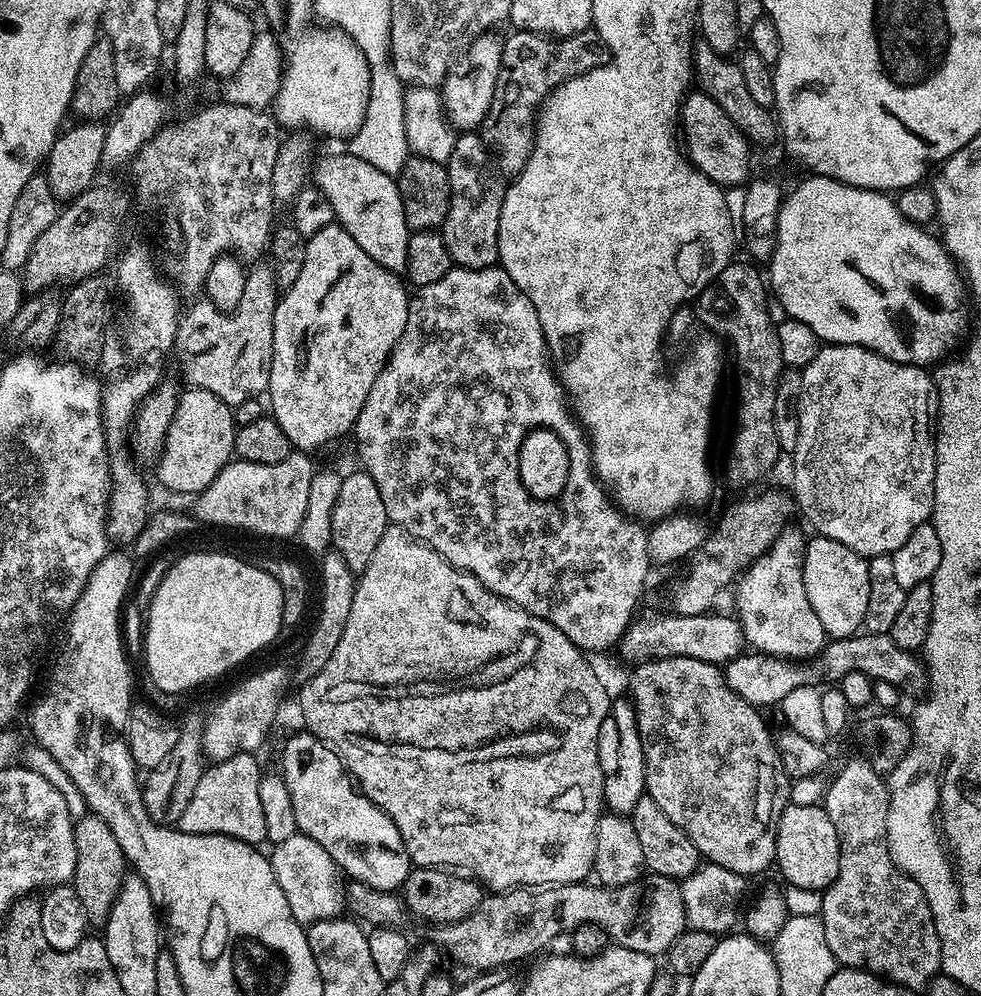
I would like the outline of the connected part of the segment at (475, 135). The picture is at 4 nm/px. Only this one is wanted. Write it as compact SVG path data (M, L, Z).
M464 130L457 135L446 165L450 182L450 206L442 225L446 250L457 268L490 268L499 261L498 218L502 218L505 177L479 131Z

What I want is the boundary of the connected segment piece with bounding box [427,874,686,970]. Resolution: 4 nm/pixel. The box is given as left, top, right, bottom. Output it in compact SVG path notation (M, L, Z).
M645 875L633 880L630 884L619 886L601 886L596 882L579 884L543 884L527 888L509 888L507 892L492 892L485 895L484 900L466 918L449 924L438 924L429 927L428 936L437 949L441 948L452 960L457 960L464 968L472 970L491 970L505 966L513 966L519 960L532 956L552 944L556 936L570 934L583 924L596 924L608 935L613 945L630 950L638 950L653 958L660 958L668 951L668 947L685 931L683 900L681 885L665 876Z

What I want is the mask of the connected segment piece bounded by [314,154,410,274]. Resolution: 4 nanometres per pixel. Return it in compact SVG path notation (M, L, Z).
M343 155L328 156L315 165L315 187L330 198L330 206L334 206L336 215L335 223L344 228L346 234L350 234L350 238L354 238L354 242L358 242L358 246L378 262L378 266L393 274L403 273L408 267L410 229L402 210L399 183L356 156Z

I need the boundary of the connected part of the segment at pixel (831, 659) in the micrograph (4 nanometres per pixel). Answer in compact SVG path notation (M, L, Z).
M857 634L848 636L845 640L829 639L824 645L819 657L820 676L824 680L838 682L846 674L861 672L869 676L873 682L881 680L890 682L890 686L900 689L905 697L916 696L929 687L929 670L925 661L915 652L902 650L893 642L891 635L873 636L871 634Z

